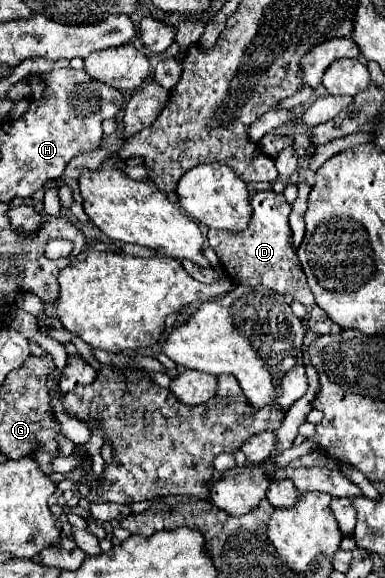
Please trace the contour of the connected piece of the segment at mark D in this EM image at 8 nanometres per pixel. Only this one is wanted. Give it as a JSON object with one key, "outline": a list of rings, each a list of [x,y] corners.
{"outline":[[[257,191],[251,199],[253,215],[249,227],[241,233],[233,231],[215,231],[209,229],[207,241],[209,247],[217,253],[219,261],[223,263],[229,277],[239,285],[263,285],[281,295],[291,295],[299,301],[307,311],[315,305],[313,293],[307,285],[305,273],[299,265],[299,257],[293,249],[291,241],[291,227],[289,227],[289,213],[291,205],[285,201],[281,193],[275,191]]]}

